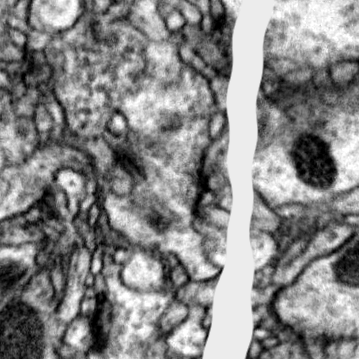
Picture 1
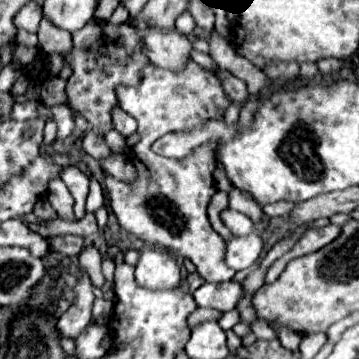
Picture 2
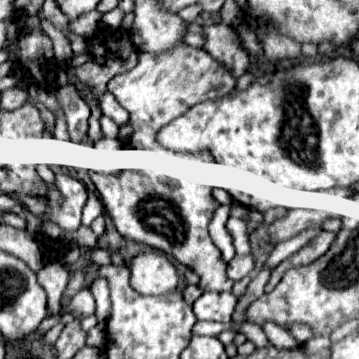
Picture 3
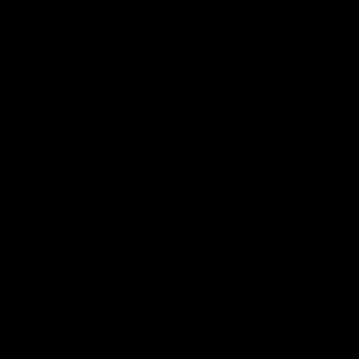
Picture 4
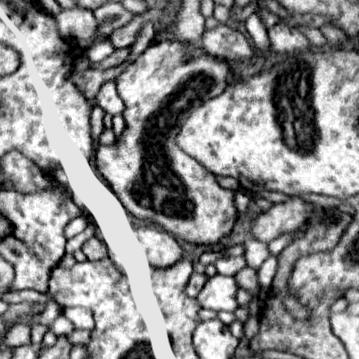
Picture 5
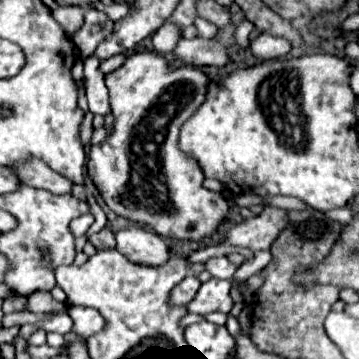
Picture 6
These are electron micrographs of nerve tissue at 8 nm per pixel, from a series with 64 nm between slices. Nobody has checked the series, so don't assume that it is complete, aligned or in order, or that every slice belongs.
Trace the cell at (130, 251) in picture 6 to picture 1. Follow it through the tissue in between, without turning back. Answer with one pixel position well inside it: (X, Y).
(142, 272)

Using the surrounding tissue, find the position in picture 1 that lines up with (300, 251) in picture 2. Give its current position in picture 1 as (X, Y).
(314, 253)

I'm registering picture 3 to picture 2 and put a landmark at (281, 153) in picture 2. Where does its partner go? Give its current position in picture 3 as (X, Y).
(282, 145)

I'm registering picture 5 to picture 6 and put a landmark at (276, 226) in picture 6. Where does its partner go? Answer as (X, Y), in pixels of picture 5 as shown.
(286, 220)

